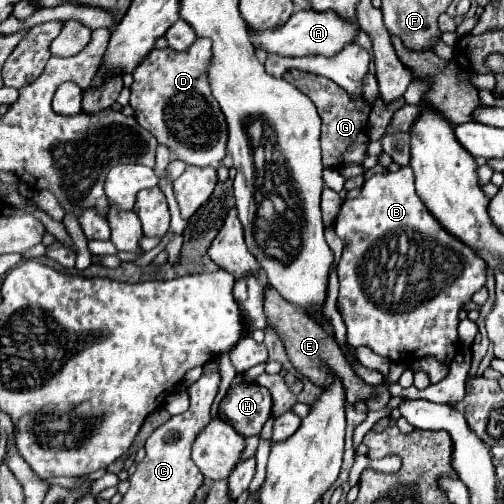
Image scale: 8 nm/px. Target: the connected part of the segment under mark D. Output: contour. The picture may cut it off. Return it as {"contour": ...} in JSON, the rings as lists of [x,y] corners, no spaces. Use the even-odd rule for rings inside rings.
{"contour":[[[197,38],[197,42],[187,52],[175,52],[171,48],[153,50],[151,56],[143,64],[139,64],[139,68],[135,68],[133,72],[131,108],[135,110],[135,120],[145,130],[149,130],[159,144],[165,144],[185,164],[219,166],[219,162],[227,154],[227,122],[217,100],[211,96],[211,88],[209,88],[207,72],[209,72],[211,60],[213,60],[211,40]]]}

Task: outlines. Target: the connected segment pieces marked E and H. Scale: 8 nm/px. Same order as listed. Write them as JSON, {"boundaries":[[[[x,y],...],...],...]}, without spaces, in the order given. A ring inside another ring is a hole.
{"boundaries":[[[[271,288],[265,292],[263,306],[265,306],[265,316],[273,324],[273,330],[277,332],[279,340],[283,342],[287,356],[289,356],[291,364],[297,368],[297,372],[301,372],[305,378],[309,378],[315,386],[321,386],[321,388],[331,384],[335,378],[339,378],[343,382],[345,398],[349,404],[367,402],[369,398],[375,396],[375,388],[367,386],[363,380],[359,380],[359,376],[355,376],[351,372],[351,366],[349,366],[347,358],[343,356],[335,338],[329,336],[315,320],[307,318],[309,314],[303,308],[299,308],[299,306],[295,308],[295,304],[289,304],[287,300],[283,300],[283,296],[279,296],[279,292],[271,292]],[[323,366],[327,366],[329,370],[323,370]]],[[[237,374],[229,394],[219,404],[219,414],[241,436],[259,436],[261,428],[271,416],[271,394],[267,388],[257,384],[243,384]]]]}

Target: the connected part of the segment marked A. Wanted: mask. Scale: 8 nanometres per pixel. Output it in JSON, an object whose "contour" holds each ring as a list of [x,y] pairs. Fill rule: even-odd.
{"contour":[[[297,10],[291,14],[291,18],[283,26],[275,30],[257,32],[249,28],[253,48],[261,48],[267,54],[279,54],[279,56],[313,56],[313,54],[333,56],[335,52],[339,52],[339,48],[353,42],[357,32],[359,32],[359,26],[339,20],[335,12],[315,12],[315,10]]]}

